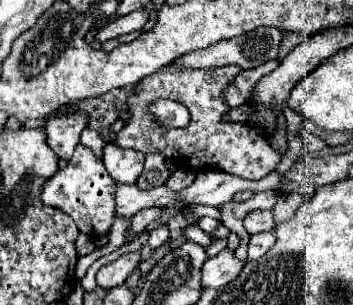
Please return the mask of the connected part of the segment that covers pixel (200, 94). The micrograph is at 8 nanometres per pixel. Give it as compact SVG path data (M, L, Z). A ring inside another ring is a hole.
M169 66L145 76L141 82L137 82L135 86L135 92L133 96L129 96L129 112L131 112L131 118L125 122L125 128L121 132L117 132L113 144L115 146L123 146L123 148L135 148L135 150L141 150L143 154L149 154L149 152L161 152L165 154L167 160L171 160L177 168L183 168L183 170L207 170L207 168L219 168L219 170L225 170L227 174L237 174L241 178L247 178L247 180L259 180L263 178L265 174L273 172L275 166L279 164L281 160L281 154L275 152L271 146L269 146L269 140L259 136L253 128L249 128L247 124L227 124L221 120L221 116L225 112L229 112L229 106L223 102L221 98L221 92L223 88L241 72L239 66L223 66L223 68L207 68L207 70L175 70L171 72ZM159 98L167 98L167 100L175 100L183 106L187 106L189 114L191 114L191 122L187 128L167 128L163 130L161 126L155 124L155 118L149 114L147 106Z

